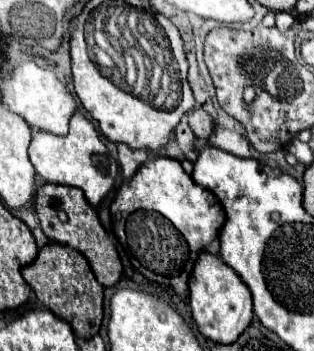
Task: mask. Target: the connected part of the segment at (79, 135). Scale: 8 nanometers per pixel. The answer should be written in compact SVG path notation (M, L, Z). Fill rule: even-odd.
M74 113L70 121L70 131L68 135L52 135L42 129L32 129L32 143L30 143L30 161L36 169L36 173L48 181L48 183L58 183L58 185L68 185L68 187L78 187L84 191L86 199L90 205L98 205L102 197L112 189L118 167L110 159L108 147L102 143L98 131L94 125L82 115Z

